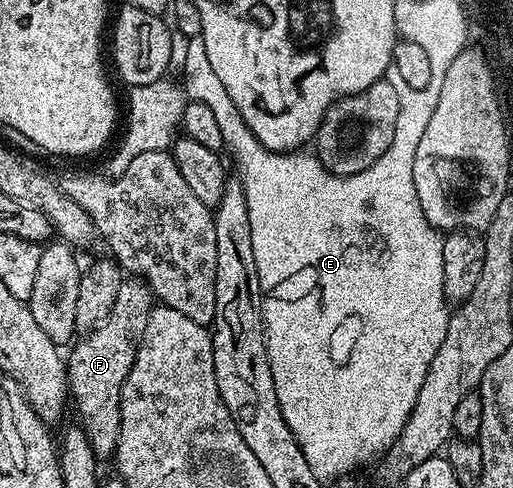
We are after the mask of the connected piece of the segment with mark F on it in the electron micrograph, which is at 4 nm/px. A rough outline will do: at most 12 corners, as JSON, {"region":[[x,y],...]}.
{"region":[[126,277],[68,351],[71,402],[98,460],[116,455],[121,389],[154,305]]}

